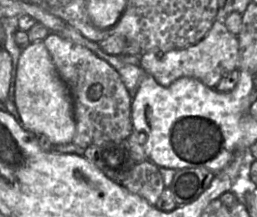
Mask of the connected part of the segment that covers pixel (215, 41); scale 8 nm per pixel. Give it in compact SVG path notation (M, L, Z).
M215 21L207 35L198 43L167 52L143 52L139 63L147 74L164 87L179 78L190 77L215 88L225 75L239 69L239 40L237 35L229 32L224 21Z

